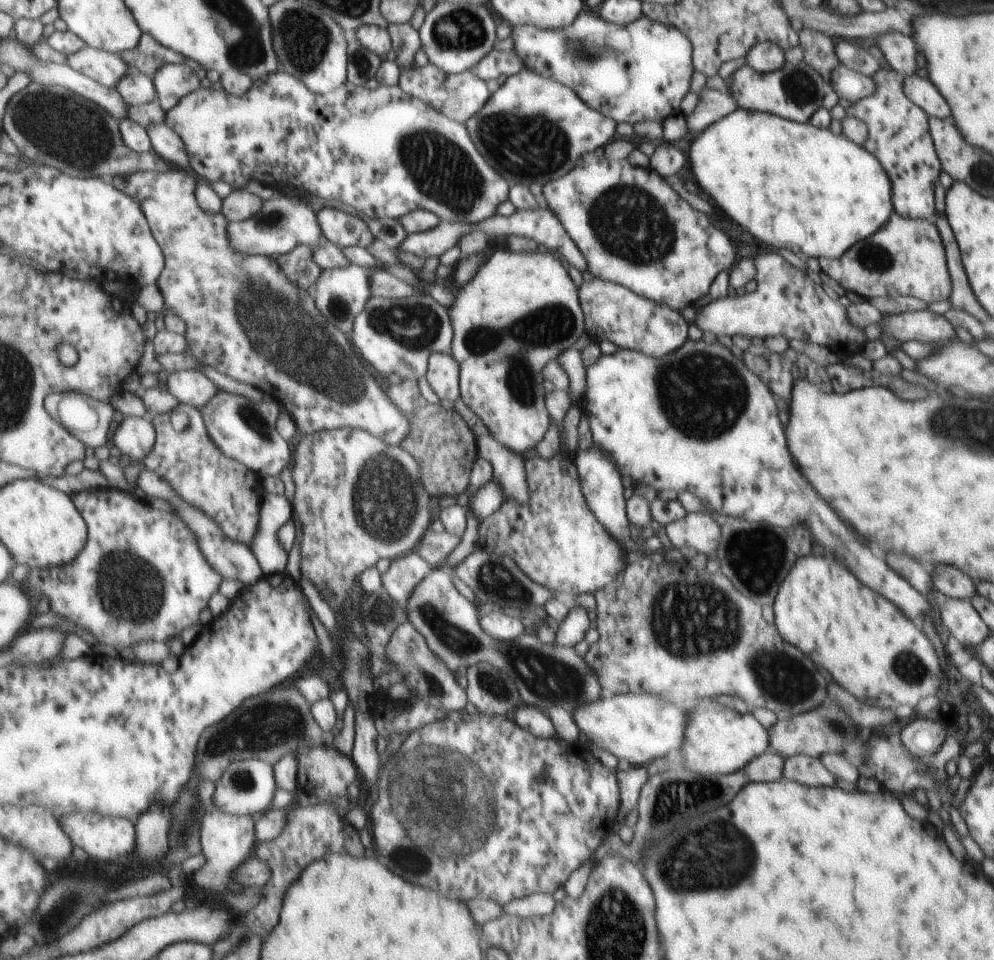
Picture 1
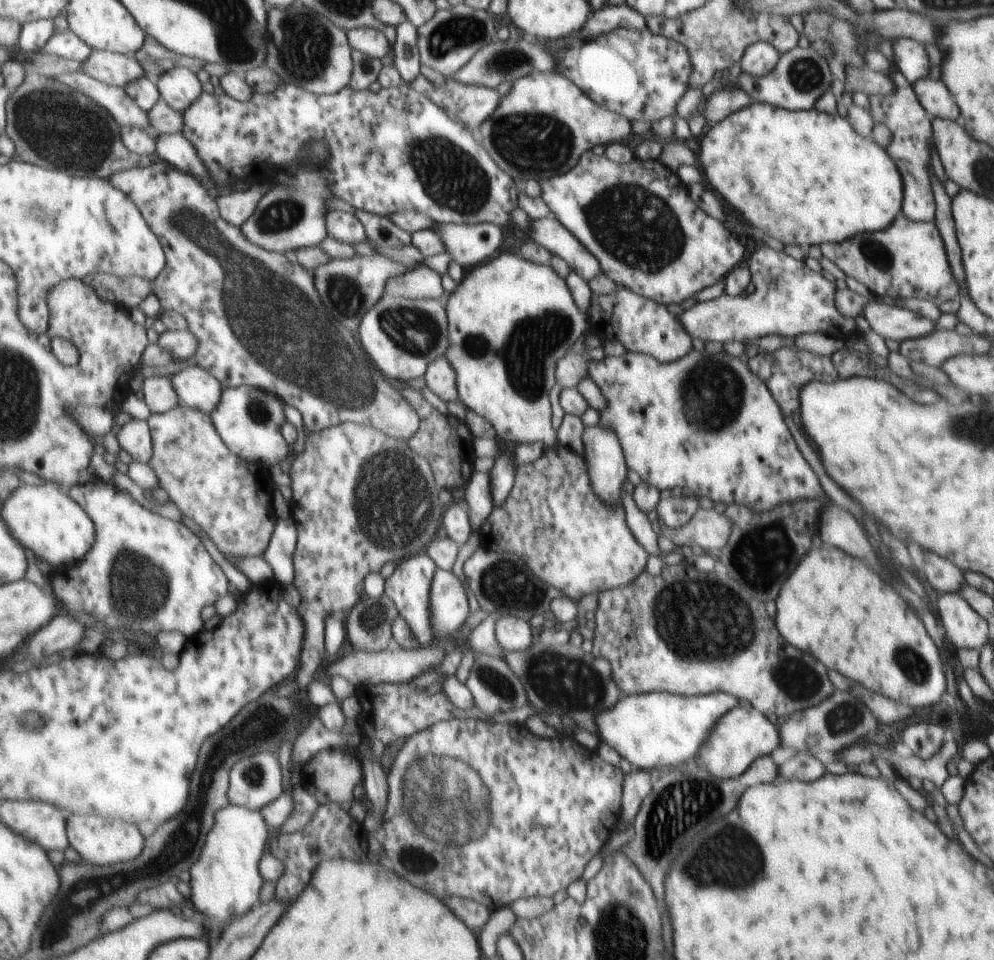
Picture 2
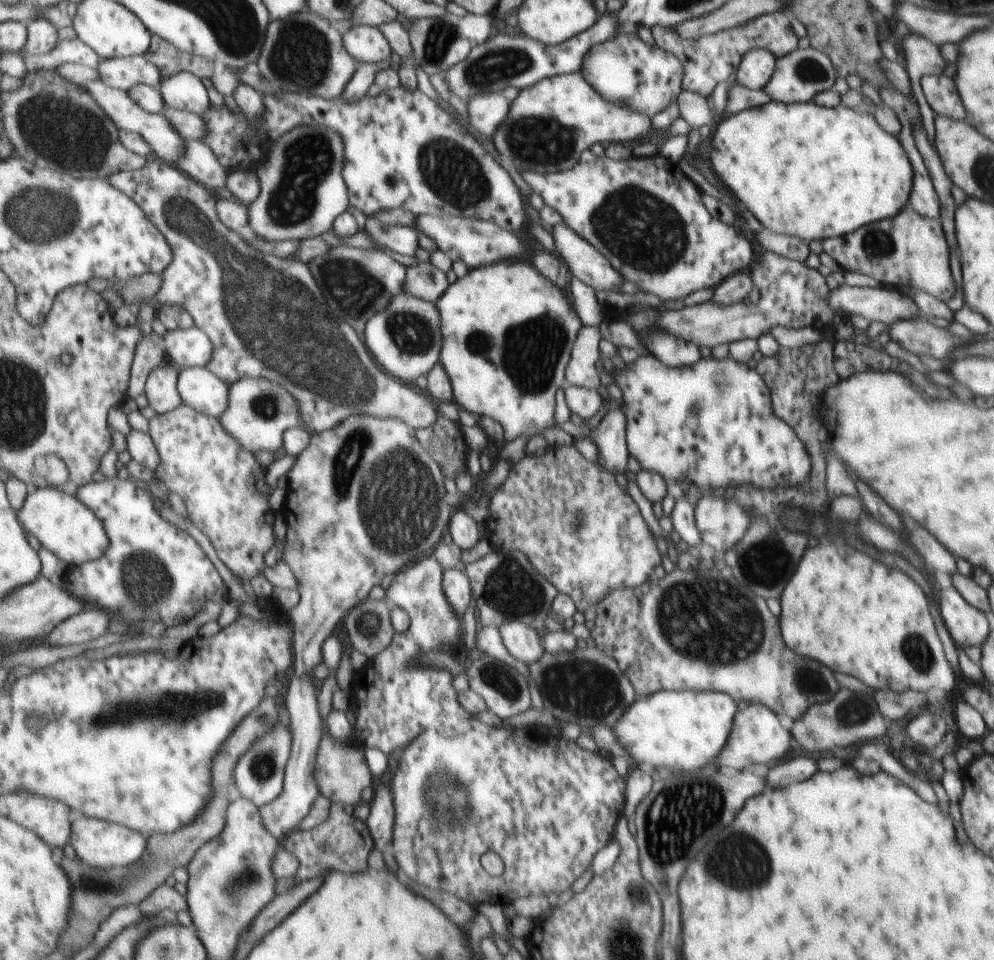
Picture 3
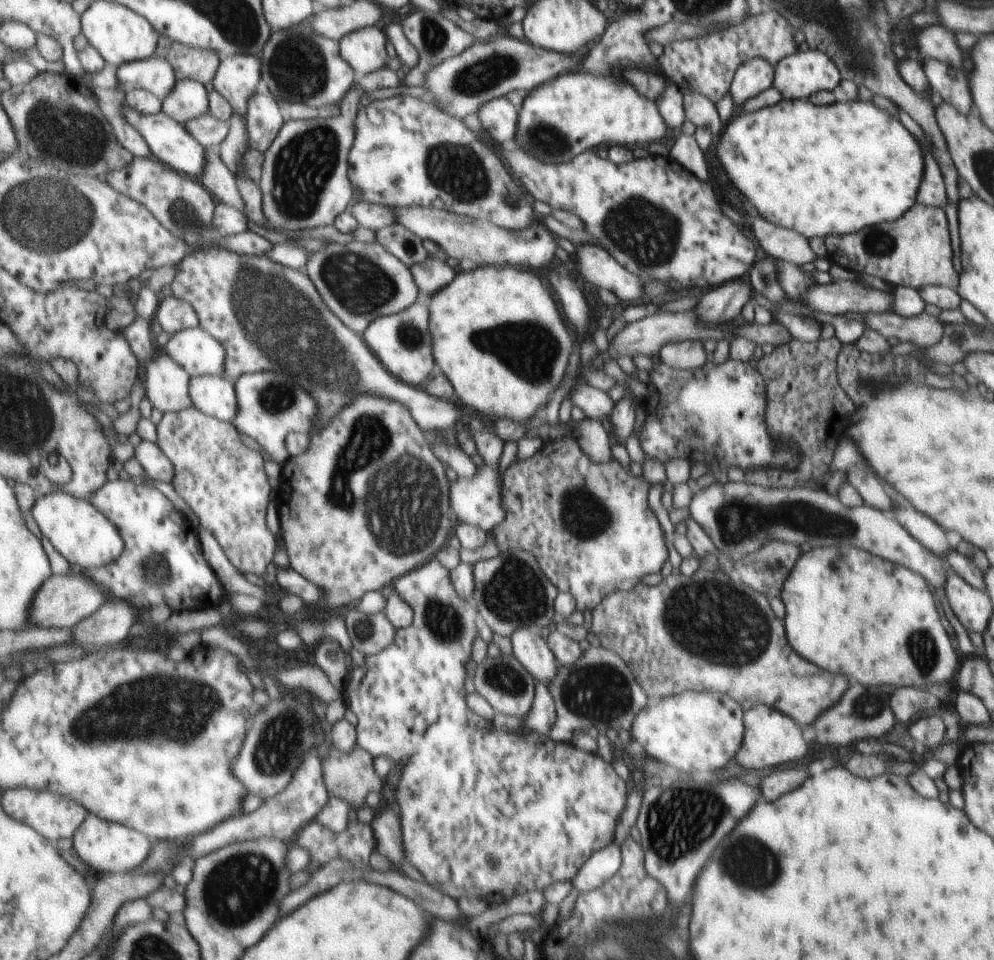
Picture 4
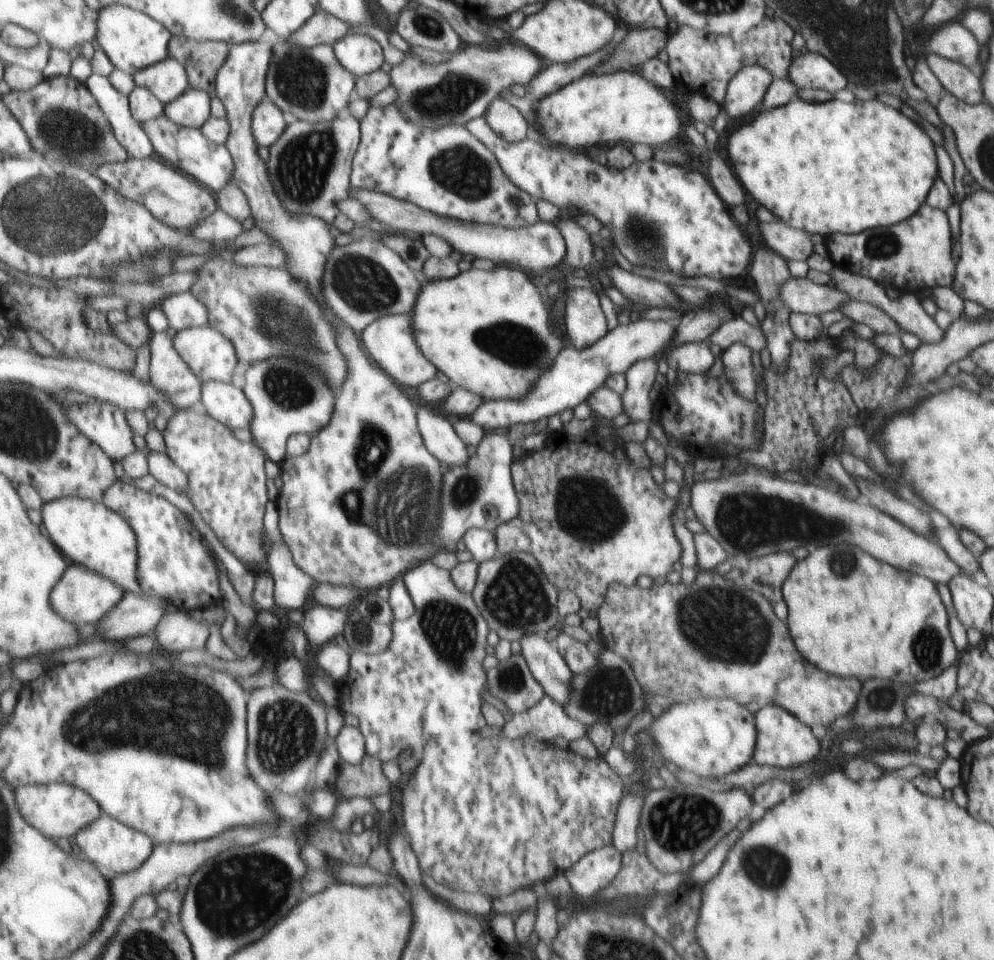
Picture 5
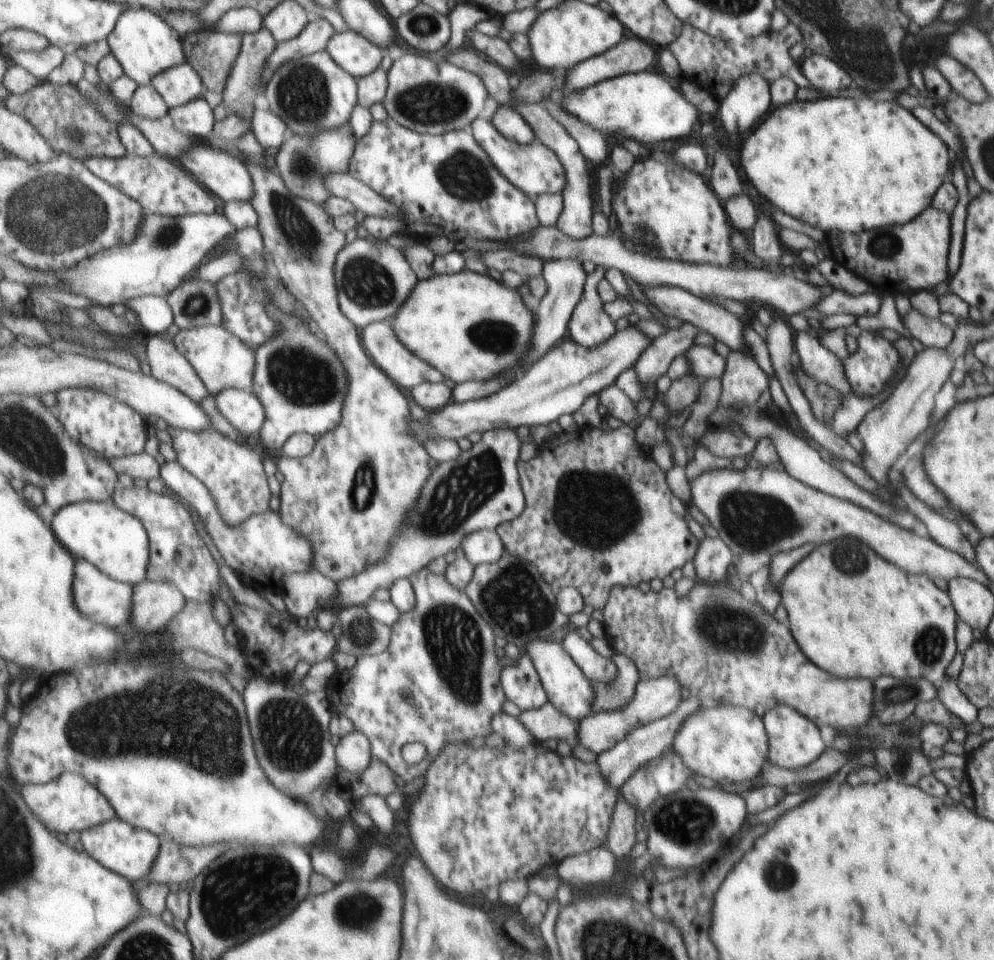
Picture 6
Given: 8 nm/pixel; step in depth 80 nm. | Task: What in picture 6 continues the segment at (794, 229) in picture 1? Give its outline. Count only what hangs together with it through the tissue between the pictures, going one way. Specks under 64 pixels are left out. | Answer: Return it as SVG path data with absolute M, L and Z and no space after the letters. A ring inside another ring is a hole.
M826 96L815 102L794 100L781 108L775 108L751 136L745 136L739 150L739 166L761 198L807 226L823 232L845 230L855 234L859 226L861 230L875 228L875 222L877 226L909 223L931 206L929 202L949 174L947 158L951 154L941 140L937 142L937 136L915 120L911 112L897 104L893 106L893 102Z

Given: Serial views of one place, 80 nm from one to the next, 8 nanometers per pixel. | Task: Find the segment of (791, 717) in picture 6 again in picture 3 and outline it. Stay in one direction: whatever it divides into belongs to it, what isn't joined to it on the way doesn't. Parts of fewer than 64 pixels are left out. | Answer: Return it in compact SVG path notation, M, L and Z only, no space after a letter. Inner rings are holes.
M744 703L739 705L739 710L734 718L734 727L731 728L731 736L727 736L727 744L719 752L719 756L713 760L710 770L734 769L741 771L749 769L753 764L771 764L779 758L785 758L789 752L789 738L791 734L781 728L777 714L765 708L761 703Z

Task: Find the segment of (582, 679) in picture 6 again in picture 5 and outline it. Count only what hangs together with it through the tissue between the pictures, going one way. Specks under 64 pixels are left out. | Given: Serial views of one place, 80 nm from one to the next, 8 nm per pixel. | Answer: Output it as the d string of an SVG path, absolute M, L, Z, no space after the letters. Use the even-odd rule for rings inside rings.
M525 633L516 650L524 656L544 692L560 705L568 703L573 673L558 646L545 640L541 633Z

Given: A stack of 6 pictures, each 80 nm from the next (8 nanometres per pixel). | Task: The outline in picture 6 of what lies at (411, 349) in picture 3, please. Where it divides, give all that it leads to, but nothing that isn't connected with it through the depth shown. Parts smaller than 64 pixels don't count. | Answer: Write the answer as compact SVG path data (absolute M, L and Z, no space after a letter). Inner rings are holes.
M391 321L373 322L362 330L362 335L364 348L370 358L401 388L411 390L425 382L444 382L446 377L437 368L433 368L403 346L403 342L397 338L391 326Z

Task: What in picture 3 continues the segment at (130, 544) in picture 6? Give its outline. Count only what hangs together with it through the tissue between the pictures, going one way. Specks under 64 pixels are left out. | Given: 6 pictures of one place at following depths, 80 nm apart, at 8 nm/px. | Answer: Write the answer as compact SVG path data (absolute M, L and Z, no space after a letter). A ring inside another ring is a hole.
M59 486L31 487L29 498L25 500L18 516L25 531L31 532L33 538L69 567L81 567L85 562L101 560L112 545L103 520L79 498L63 492Z

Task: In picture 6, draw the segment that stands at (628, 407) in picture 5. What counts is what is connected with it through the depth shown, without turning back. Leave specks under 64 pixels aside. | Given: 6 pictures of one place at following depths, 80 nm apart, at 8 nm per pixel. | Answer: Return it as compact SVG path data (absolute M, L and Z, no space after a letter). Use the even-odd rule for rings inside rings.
M681 324L653 338L651 344L639 354L633 370L639 378L639 384L653 384L661 374L667 372L671 360L685 352L691 346L691 340L697 336L697 328L691 324Z

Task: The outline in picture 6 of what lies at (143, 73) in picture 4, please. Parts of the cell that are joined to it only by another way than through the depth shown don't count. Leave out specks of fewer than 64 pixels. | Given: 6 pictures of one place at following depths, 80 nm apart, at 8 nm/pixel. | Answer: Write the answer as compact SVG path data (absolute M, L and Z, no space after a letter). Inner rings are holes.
M181 64L169 72L163 72L163 76L155 76L152 86L159 90L159 95L165 98L170 108L203 98L203 90L207 90L207 84L203 84L199 72L189 64Z

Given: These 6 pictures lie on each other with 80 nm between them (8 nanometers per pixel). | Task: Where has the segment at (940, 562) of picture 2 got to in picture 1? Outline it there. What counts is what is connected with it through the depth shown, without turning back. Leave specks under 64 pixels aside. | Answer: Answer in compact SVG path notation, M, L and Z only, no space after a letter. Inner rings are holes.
M949 566L935 568L931 580L933 580L935 590L946 597L969 600L975 594L973 582L965 578L959 570L949 568Z

